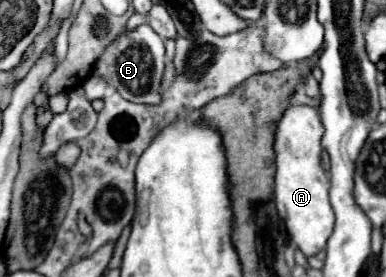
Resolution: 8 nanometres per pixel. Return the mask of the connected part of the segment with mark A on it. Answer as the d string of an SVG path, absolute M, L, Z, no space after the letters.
M289 106L275 134L275 206L291 242L295 242L305 256L315 256L325 248L335 224L335 214L329 204L329 174L321 166L321 138L323 124L311 106Z

